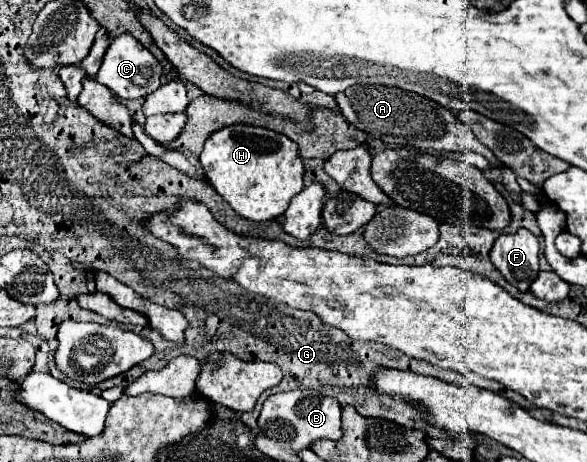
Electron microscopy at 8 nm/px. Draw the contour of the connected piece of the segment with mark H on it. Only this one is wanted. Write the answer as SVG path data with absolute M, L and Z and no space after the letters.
M230 125L206 139L200 153L200 165L208 183L230 203L230 207L244 219L270 221L284 213L292 197L304 189L304 161L298 157L298 145L274 131L250 125Z

